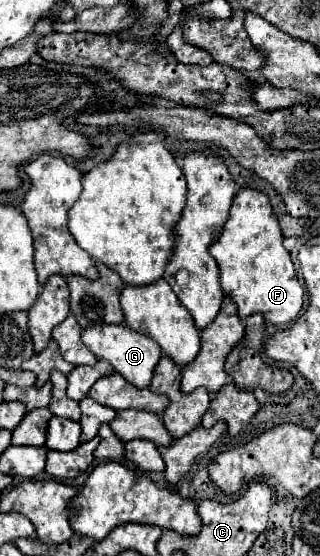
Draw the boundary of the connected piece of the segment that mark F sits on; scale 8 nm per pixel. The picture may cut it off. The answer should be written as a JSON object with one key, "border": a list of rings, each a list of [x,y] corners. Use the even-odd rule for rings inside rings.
{"border":[[[242,189],[232,201],[230,219],[226,221],[220,239],[210,247],[210,253],[220,267],[220,285],[224,293],[234,299],[242,321],[252,313],[262,313],[270,323],[286,325],[302,311],[304,289],[282,239],[268,197],[254,189]]]}

